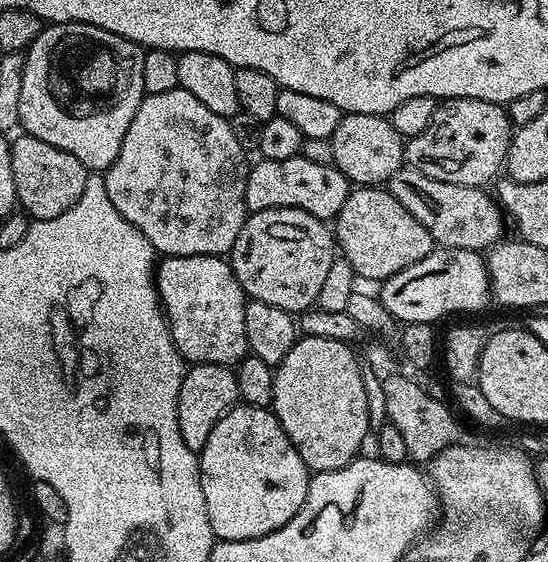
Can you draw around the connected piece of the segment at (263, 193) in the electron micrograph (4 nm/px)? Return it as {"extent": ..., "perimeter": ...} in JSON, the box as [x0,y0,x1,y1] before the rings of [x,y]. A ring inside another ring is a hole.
{"extent":[245,154,353,221],"perimeter":[[[302,154],[289,157],[285,161],[260,158],[258,162],[256,167],[254,164],[247,172],[245,201],[248,212],[288,207],[301,209],[324,221],[331,221],[338,215],[341,205],[353,190],[349,180],[333,165],[317,165],[314,161],[303,158]]]}

